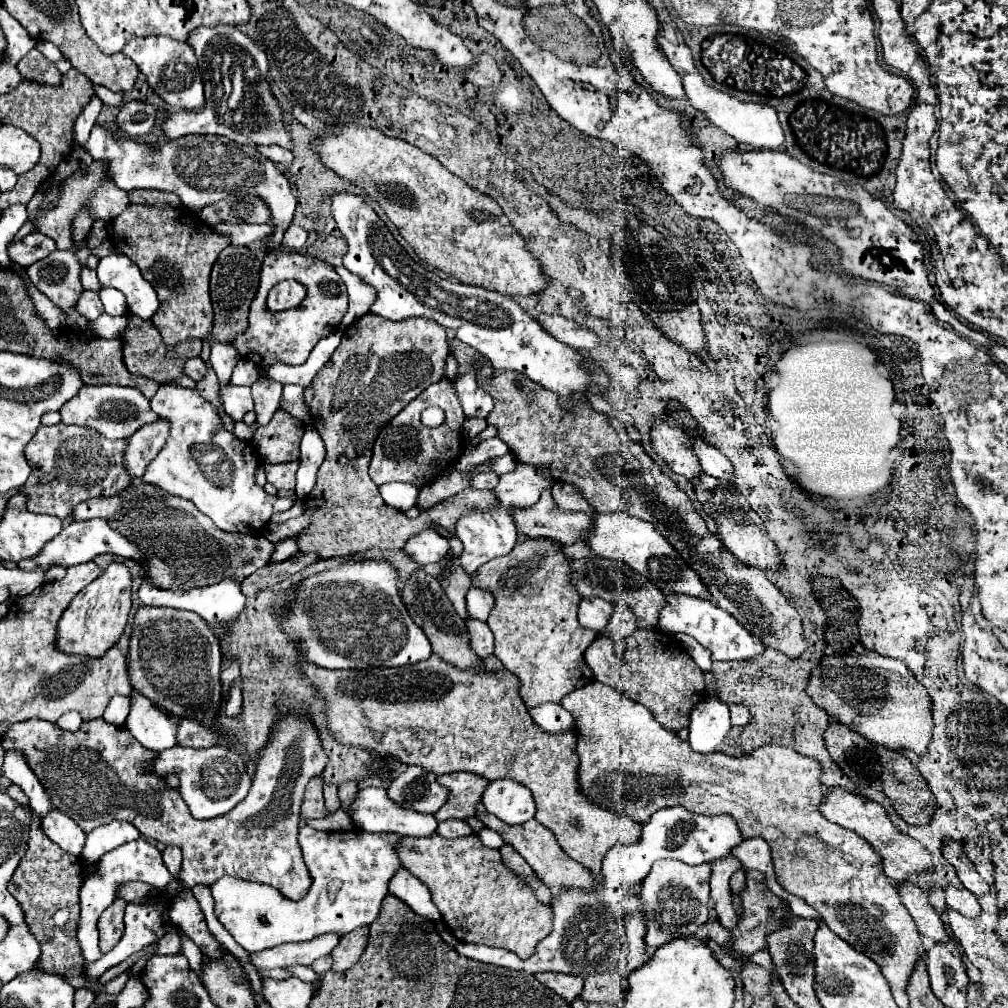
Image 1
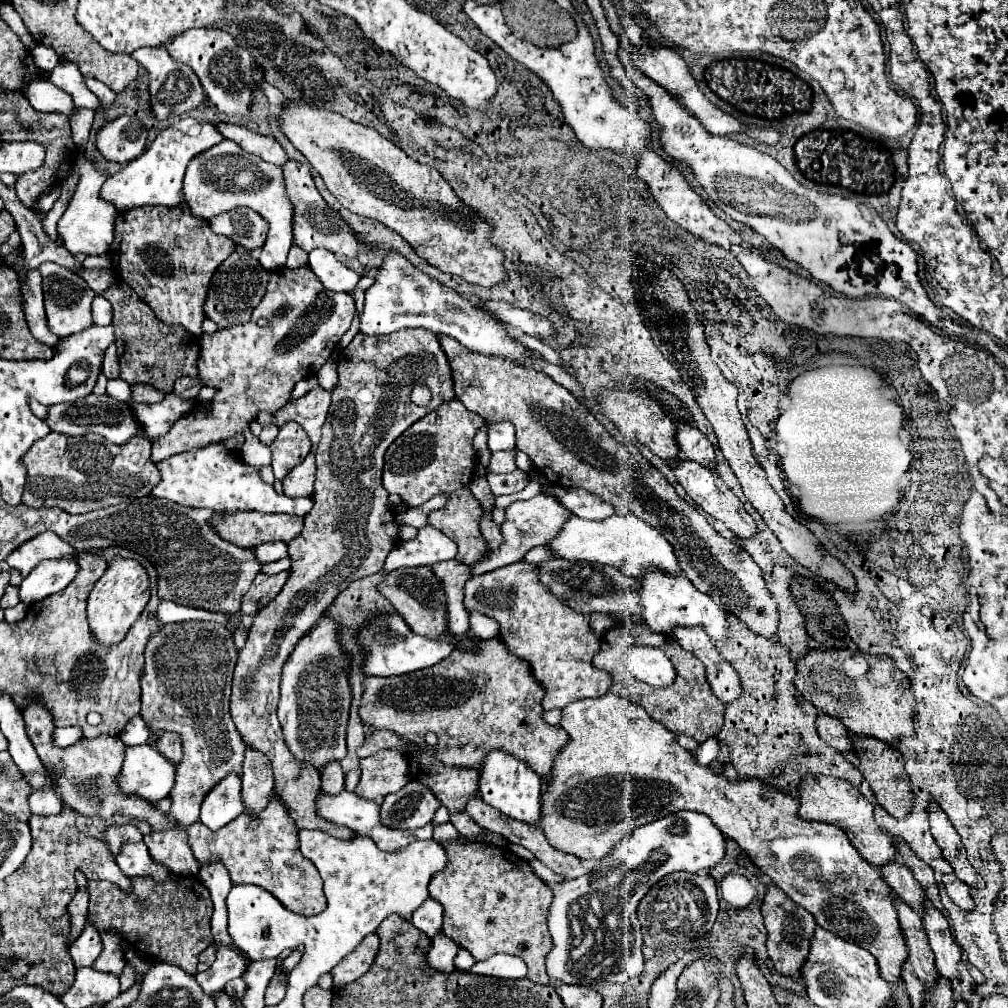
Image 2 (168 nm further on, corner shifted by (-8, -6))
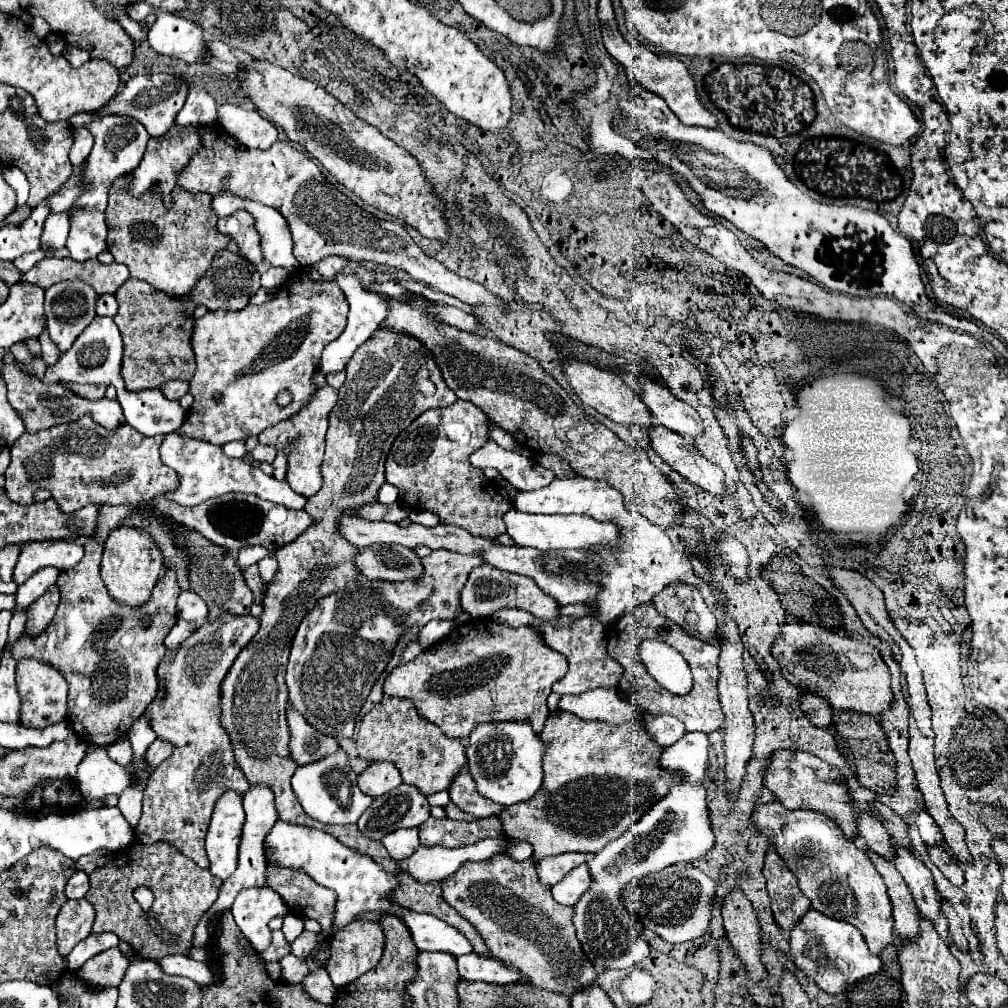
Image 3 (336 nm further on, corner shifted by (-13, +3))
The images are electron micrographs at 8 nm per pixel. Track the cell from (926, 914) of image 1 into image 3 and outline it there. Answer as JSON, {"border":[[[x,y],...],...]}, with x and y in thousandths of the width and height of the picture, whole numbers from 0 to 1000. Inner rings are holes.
{"border":[[[854,807],[850,820],[852,820],[852,828],[858,832],[860,842],[864,842],[866,846],[874,848],[880,854],[888,854],[890,840],[886,838],[886,832],[880,826],[880,822],[868,811],[864,811],[862,807]]]}

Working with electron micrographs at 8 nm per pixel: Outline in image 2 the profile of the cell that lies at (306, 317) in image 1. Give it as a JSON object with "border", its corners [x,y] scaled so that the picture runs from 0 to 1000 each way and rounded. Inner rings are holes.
{"border":[[[306,264],[292,266],[292,268],[288,266],[272,268],[268,272],[264,292],[260,300],[252,306],[248,319],[198,333],[200,349],[196,355],[196,375],[200,377],[202,383],[214,385],[214,391],[210,397],[206,397],[204,403],[194,403],[194,407],[181,413],[169,425],[167,431],[151,437],[151,456],[159,458],[165,456],[167,452],[187,448],[190,444],[204,444],[214,438],[224,438],[226,435],[242,431],[248,419],[252,419],[258,409],[274,411],[276,405],[280,405],[280,401],[286,401],[292,381],[304,373],[313,373],[313,369],[323,361],[333,341],[347,325],[351,312],[353,312],[351,296],[341,290],[333,292],[323,288],[321,282],[313,276],[313,272]],[[258,315],[264,315],[266,321],[256,323]]]}

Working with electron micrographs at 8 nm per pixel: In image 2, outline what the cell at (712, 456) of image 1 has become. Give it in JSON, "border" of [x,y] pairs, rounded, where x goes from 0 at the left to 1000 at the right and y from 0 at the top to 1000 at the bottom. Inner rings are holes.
{"border":[[[673,419],[669,433],[671,433],[673,444],[681,450],[681,454],[708,466],[708,462],[710,462],[708,442],[704,440],[704,437],[692,425],[688,425],[681,419]]]}

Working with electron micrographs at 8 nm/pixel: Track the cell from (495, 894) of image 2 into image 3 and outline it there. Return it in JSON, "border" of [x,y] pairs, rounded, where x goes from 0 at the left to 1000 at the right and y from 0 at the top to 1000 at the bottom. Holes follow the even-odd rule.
{"border":[[[491,846],[481,854],[463,854],[451,868],[436,874],[436,878],[439,884],[439,892],[477,926],[485,945],[491,951],[517,961],[529,977],[545,979],[545,983],[553,983],[566,989],[570,983],[576,983],[578,979],[590,973],[592,965],[586,955],[578,951],[578,943],[570,930],[570,920],[566,916],[568,900],[561,900],[549,894],[547,884],[539,880],[533,868],[529,852],[511,854],[503,846]]]}

